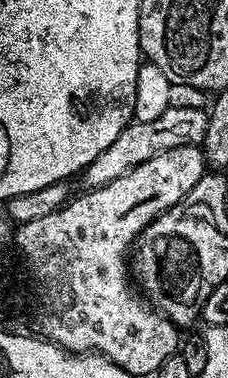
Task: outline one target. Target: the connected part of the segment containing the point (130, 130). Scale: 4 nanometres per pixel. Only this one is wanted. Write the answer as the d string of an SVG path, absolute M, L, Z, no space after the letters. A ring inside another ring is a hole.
M169 107L160 117L155 117L153 121L144 121L143 123L130 122L96 157L86 166L85 171L81 172L82 187L91 189L94 187L103 187L108 185L108 181L116 181L116 177L124 177L136 165L144 165L144 161L152 161L160 153L168 153L168 149L177 147L201 147L204 141L204 133L208 133L208 114L200 107Z

